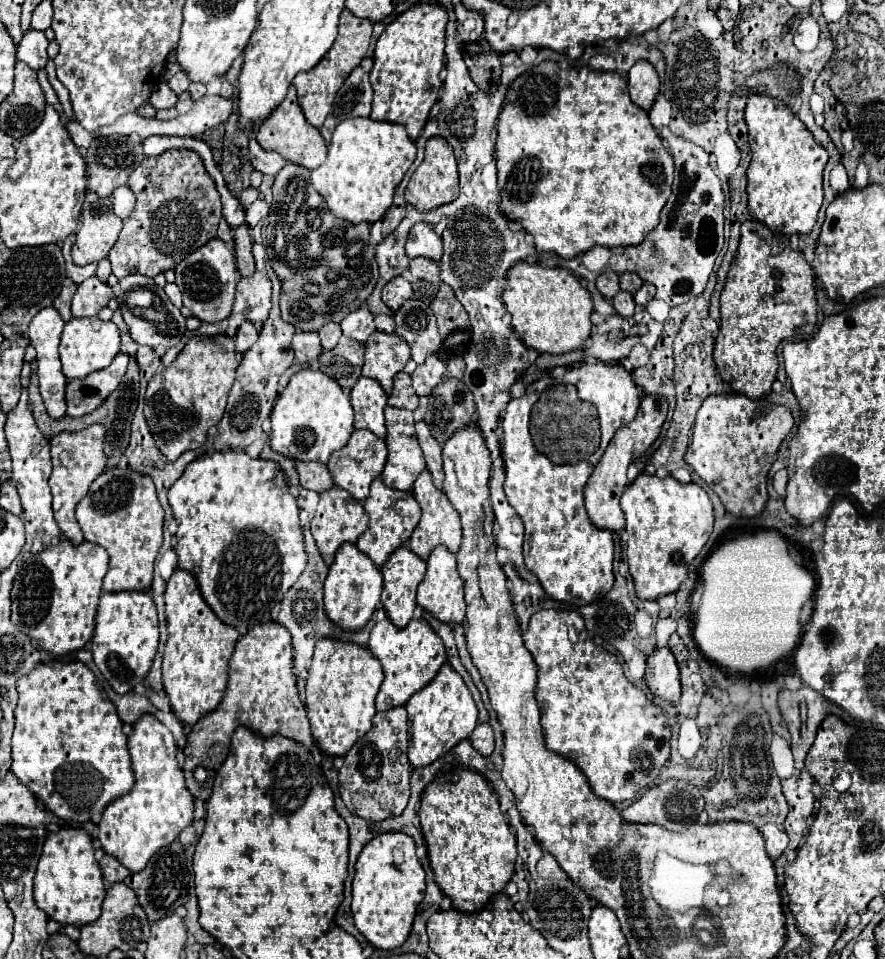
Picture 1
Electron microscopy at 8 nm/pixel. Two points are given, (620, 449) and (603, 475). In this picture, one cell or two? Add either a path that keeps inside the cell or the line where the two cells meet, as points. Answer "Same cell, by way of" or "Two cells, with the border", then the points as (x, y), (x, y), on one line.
Same cell, by way of (614, 465)

